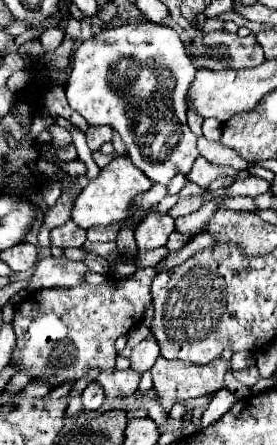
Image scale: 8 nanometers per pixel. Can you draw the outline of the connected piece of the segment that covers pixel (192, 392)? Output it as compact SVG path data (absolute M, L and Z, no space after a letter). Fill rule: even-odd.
M159 357L155 367L151 369L153 389L157 393L157 401L163 407L163 411L169 413L171 407L179 401L213 395L223 387L223 375L227 373L227 369L229 369L229 361L225 361L221 357L209 361L207 365L193 365L193 363L187 363L187 361L169 361L169 359Z

